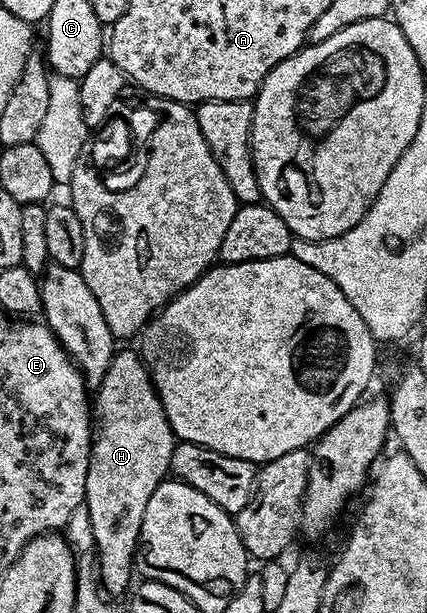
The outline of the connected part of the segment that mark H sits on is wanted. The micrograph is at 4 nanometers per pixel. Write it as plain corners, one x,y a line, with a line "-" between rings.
116,350
105,377
93,391
91,456
85,477
85,504
93,529
97,579
108,596
118,597
132,586
135,547
139,544
145,505
149,505
153,489
168,478
176,442
142,354
138,350

